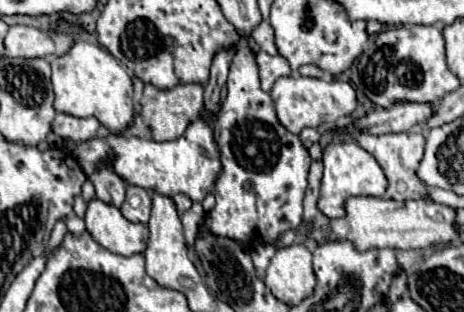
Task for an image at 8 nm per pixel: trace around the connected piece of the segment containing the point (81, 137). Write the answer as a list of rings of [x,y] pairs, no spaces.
[[[57,114],[53,120],[53,132],[73,142],[85,142],[99,130],[97,118],[77,118],[71,114]]]

